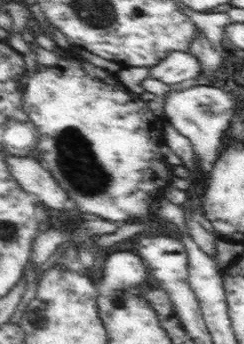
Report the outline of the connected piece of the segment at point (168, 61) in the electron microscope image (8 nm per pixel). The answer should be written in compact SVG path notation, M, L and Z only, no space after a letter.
M169 51L157 65L149 68L149 77L167 86L200 77L200 61L190 52Z

